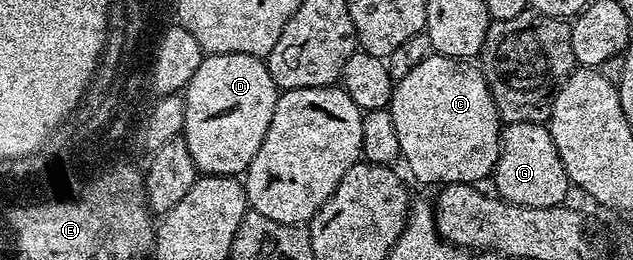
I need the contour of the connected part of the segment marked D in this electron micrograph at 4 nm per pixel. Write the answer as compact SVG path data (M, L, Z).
M240 53L206 55L200 69L196 69L190 84L184 88L186 115L182 119L181 134L197 170L208 175L241 176L264 141L279 94L280 89L272 81L265 62L259 56Z

